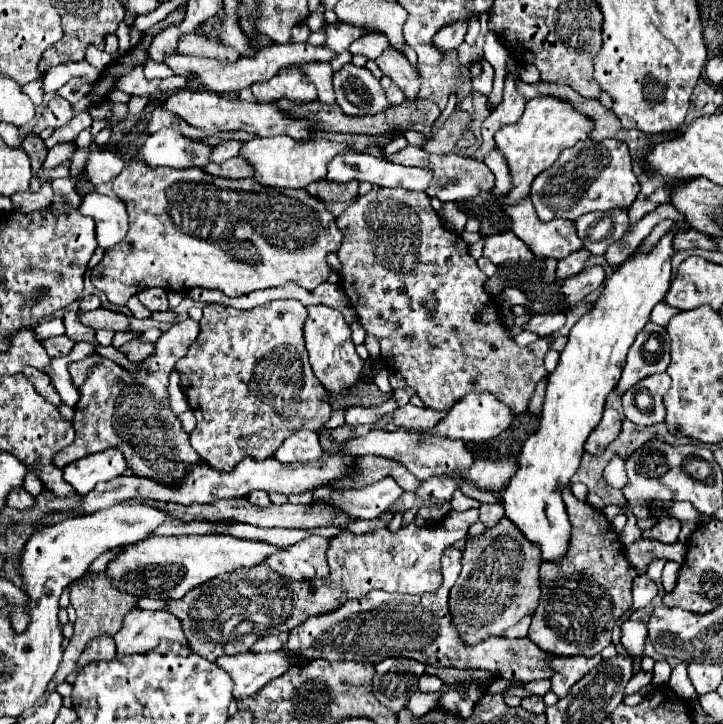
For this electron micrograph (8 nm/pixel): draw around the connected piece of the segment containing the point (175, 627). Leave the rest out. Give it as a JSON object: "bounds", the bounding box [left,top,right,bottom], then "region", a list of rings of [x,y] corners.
{"bounds":[113,610,189,658],"region":[[[131,610],[123,618],[121,630],[113,636],[117,658],[129,654],[147,654],[159,646],[159,640],[169,640],[189,646],[181,622],[167,610]]]}

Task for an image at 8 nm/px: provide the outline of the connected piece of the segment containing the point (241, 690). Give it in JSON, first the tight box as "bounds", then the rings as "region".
{"bounds":[215,650,305,700],"region":[[[279,650],[271,654],[243,652],[235,656],[219,656],[215,664],[223,668],[235,682],[233,696],[239,700],[239,698],[253,696],[269,680],[281,676],[283,672],[287,672],[287,668],[295,664],[305,664],[305,660],[291,660],[289,656],[283,656],[283,652]]]}

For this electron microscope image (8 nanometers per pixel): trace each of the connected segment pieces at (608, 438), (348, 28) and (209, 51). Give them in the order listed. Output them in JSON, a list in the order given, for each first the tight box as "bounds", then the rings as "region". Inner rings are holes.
[{"bounds":[585,410,621,456],"region":[[[605,410],[603,420],[599,422],[599,428],[595,428],[595,432],[591,432],[591,436],[587,438],[585,450],[593,456],[601,456],[605,452],[605,448],[619,436],[621,432],[621,420],[619,414],[615,410]]]},{"bounds":[325,22,371,72],"region":[[[335,22],[335,24],[327,24],[325,28],[325,48],[329,48],[333,52],[333,58],[331,58],[331,68],[337,72],[343,64],[351,62],[351,52],[349,52],[349,46],[355,38],[359,38],[363,32],[371,32],[369,28],[355,28],[351,24],[345,24],[345,22]]]},{"bounds":[179,36,239,62],"region":[[[181,36],[179,38],[179,54],[189,54],[189,56],[203,56],[203,58],[215,58],[215,60],[225,60],[225,62],[235,62],[239,56],[231,52],[229,48],[221,46],[215,40],[209,40],[205,36]]]}]

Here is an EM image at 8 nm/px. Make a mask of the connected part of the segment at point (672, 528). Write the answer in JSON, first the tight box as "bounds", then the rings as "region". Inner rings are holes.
{"bounds":[643,516,681,544],"region":[[[665,516],[665,518],[659,518],[655,526],[643,530],[643,538],[657,540],[663,544],[675,544],[679,542],[679,530],[681,530],[681,522],[677,518]]]}

